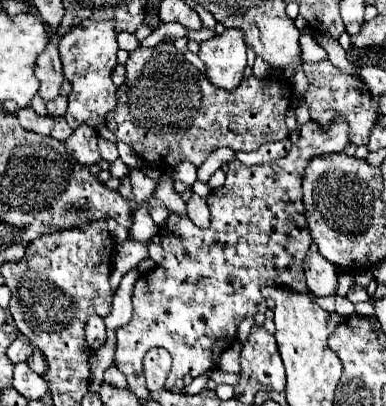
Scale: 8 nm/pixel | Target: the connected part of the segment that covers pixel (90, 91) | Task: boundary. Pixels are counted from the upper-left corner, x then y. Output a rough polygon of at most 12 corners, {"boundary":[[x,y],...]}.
{"boundary":[[113,21],[61,37],[71,129],[99,129],[117,107]]}

